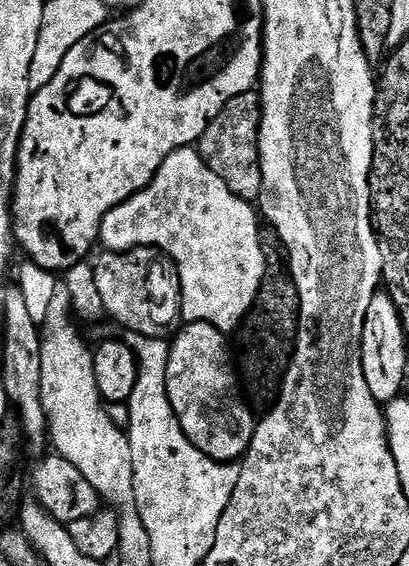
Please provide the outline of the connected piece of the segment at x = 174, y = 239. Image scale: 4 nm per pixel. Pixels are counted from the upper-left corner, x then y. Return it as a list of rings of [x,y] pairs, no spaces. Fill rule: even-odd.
[[[197,148],[177,149],[156,171],[152,183],[136,196],[128,198],[108,215],[104,215],[100,245],[111,253],[127,253],[130,249],[149,247],[159,249],[174,262],[182,288],[183,322],[203,321],[230,335],[241,326],[242,320],[250,314],[249,303],[258,287],[262,275],[262,255],[254,231],[251,216],[255,206],[228,191],[228,183],[216,175],[204,163]]]

